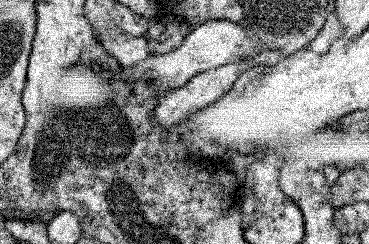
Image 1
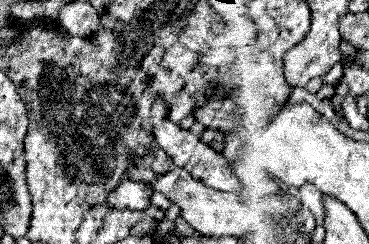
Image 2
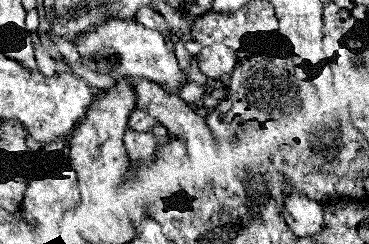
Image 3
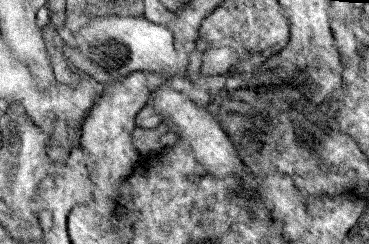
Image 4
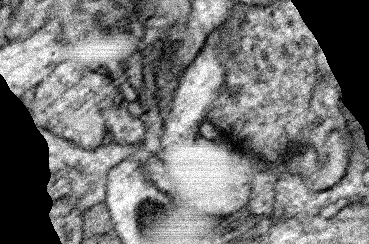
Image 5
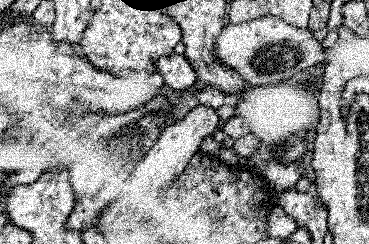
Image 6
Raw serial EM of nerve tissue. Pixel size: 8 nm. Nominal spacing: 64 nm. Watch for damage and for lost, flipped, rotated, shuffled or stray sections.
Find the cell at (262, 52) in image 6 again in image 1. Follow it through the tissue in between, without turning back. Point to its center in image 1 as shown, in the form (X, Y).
(209, 46)

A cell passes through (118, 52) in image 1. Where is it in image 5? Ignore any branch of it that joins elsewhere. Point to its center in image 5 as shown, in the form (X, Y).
(123, 126)

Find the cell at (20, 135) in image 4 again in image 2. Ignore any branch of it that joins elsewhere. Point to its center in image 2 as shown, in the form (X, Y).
(354, 80)

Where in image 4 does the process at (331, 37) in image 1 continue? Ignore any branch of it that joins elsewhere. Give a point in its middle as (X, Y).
(62, 71)

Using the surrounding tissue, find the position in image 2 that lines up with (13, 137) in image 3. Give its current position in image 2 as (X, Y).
(344, 115)

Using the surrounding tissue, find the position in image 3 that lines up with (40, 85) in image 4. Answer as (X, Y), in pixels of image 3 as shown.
(29, 89)

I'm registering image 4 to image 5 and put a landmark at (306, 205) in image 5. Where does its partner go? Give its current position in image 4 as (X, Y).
(60, 200)

